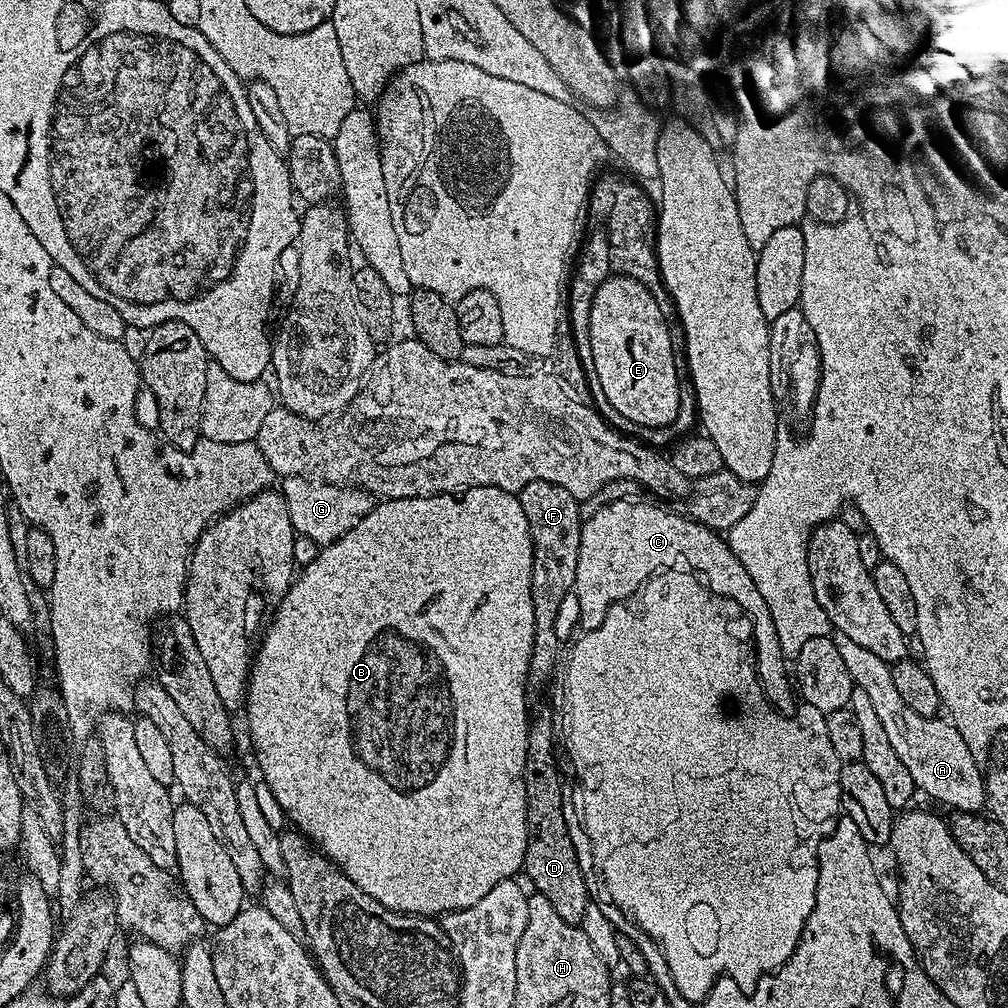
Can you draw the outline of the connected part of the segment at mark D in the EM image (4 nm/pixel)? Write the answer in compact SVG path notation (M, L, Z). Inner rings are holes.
M544 708L537 716L535 713L528 726L524 767L528 845L522 872L528 875L529 882L533 884L531 887L550 901L550 906L554 906L564 921L579 926L590 906L590 880L582 874L582 866L578 866L578 854L574 850L574 842L570 842L570 830L566 830L566 814L562 814L566 789L560 777L560 760L556 757L556 724L551 716L551 710Z

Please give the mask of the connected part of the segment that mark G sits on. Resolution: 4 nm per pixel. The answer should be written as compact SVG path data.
M307 476L283 477L282 495L286 506L290 510L290 522L294 526L297 536L314 538L321 546L333 544L342 534L354 530L366 514L374 507L374 497L370 492L361 488L350 488L339 484L325 484Z

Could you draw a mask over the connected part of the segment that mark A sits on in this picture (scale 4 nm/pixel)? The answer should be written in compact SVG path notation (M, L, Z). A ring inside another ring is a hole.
M837 635L835 641L838 654L842 654L842 662L846 662L846 670L850 670L853 685L866 690L894 751L898 758L902 758L906 770L910 770L910 778L914 778L917 789L932 800L949 804L956 812L979 813L986 804L986 776L974 754L970 754L970 746L966 746L958 729L947 719L922 718L922 714L914 714L914 710L910 710L910 706L906 706L906 702L902 702L898 695L891 667L882 662L882 658L870 654L870 650L858 646L858 642L851 638Z

